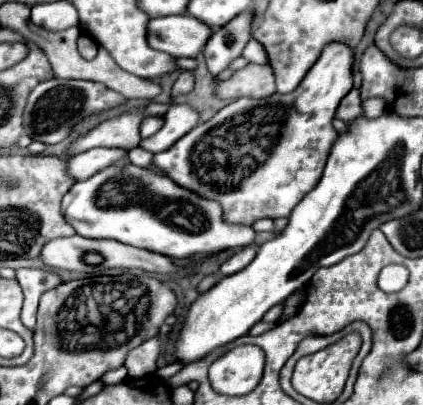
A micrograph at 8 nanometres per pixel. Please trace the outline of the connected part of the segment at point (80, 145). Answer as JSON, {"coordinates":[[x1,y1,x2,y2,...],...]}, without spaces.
{"coordinates":[[156,103,154,107,146,107,141,115,121,115,117,119,109,119,101,123,97,129,87,133,85,137,79,137,73,141,69,153,77,155,83,153,91,147,123,147,123,149,133,149,139,145,139,125,147,117,165,115,168,104]]}

